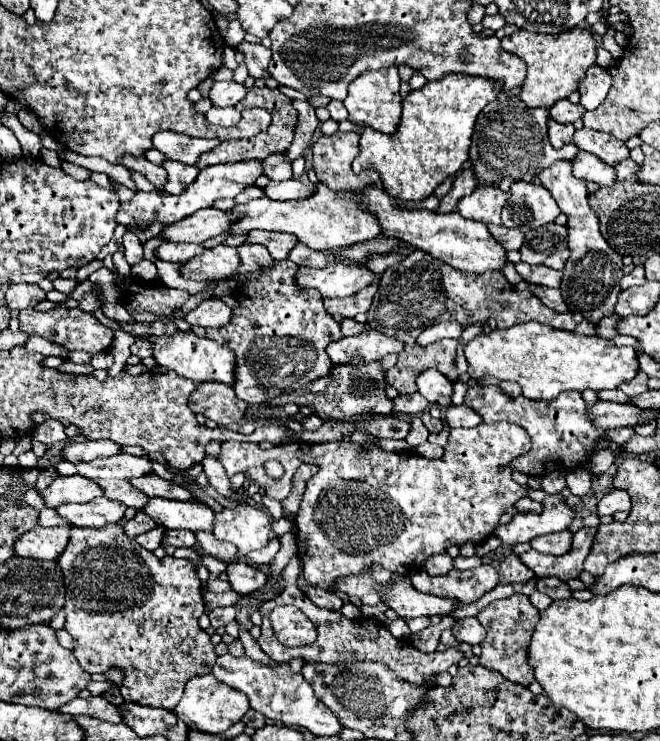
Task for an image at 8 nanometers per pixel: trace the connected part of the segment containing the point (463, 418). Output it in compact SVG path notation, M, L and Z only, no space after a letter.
M461 404L461 406L449 406L445 420L449 428L473 428L481 422L481 416L469 406Z

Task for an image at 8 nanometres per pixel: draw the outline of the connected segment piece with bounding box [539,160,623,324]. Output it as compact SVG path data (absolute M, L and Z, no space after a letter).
M559 160L553 166L545 168L539 174L539 178L541 178L541 184L551 190L561 212L569 218L567 220L567 230L569 230L567 248L571 250L571 256L561 270L563 272L563 278L561 278L563 300L569 302L571 312L579 312L591 324L597 324L597 322L601 322L601 318L613 316L613 312L615 312L613 308L617 302L617 294L621 292L619 280L623 276L621 256L601 236L599 220L587 202L589 192L587 192L585 180L579 180L571 174L571 162Z

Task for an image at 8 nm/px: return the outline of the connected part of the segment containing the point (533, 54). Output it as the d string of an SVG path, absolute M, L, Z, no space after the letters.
M573 28L555 36L517 30L515 34L501 40L501 48L527 62L527 78L521 86L519 98L529 108L551 108L557 100L567 98L577 90L579 82L585 78L587 68L595 64L595 40L585 28Z

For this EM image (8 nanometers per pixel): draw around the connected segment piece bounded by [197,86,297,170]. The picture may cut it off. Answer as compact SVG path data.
M267 86L263 88L251 88L245 96L245 100L241 100L235 108L243 110L243 108L263 108L269 110L271 114L271 126L269 130L249 138L249 140L229 140L229 142L221 142L219 146L215 146L213 150L201 154L201 158L197 160L197 168L203 170L207 166L213 164L225 164L225 162L245 162L245 160L265 160L269 154L281 154L291 146L293 140L293 132L295 132L295 124L297 124L297 110L291 106L291 98L287 98L285 94L281 94L279 90L271 90Z

